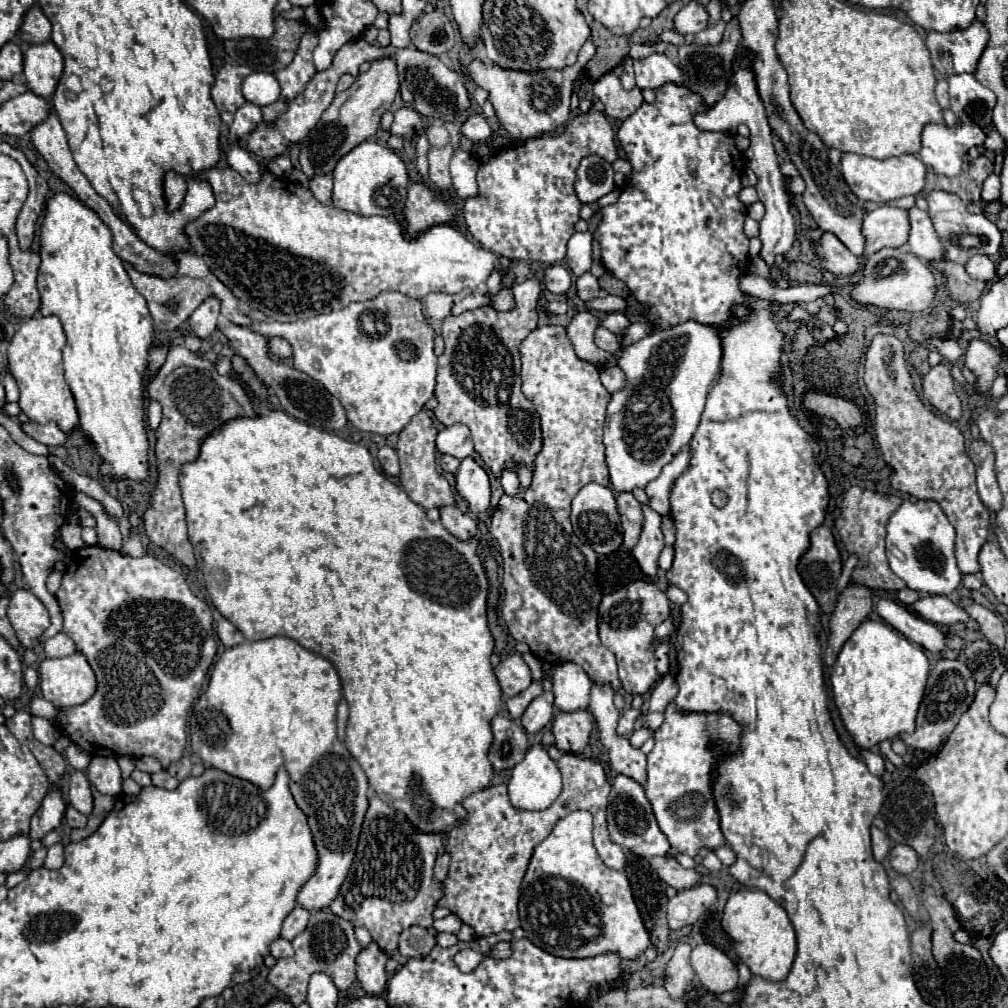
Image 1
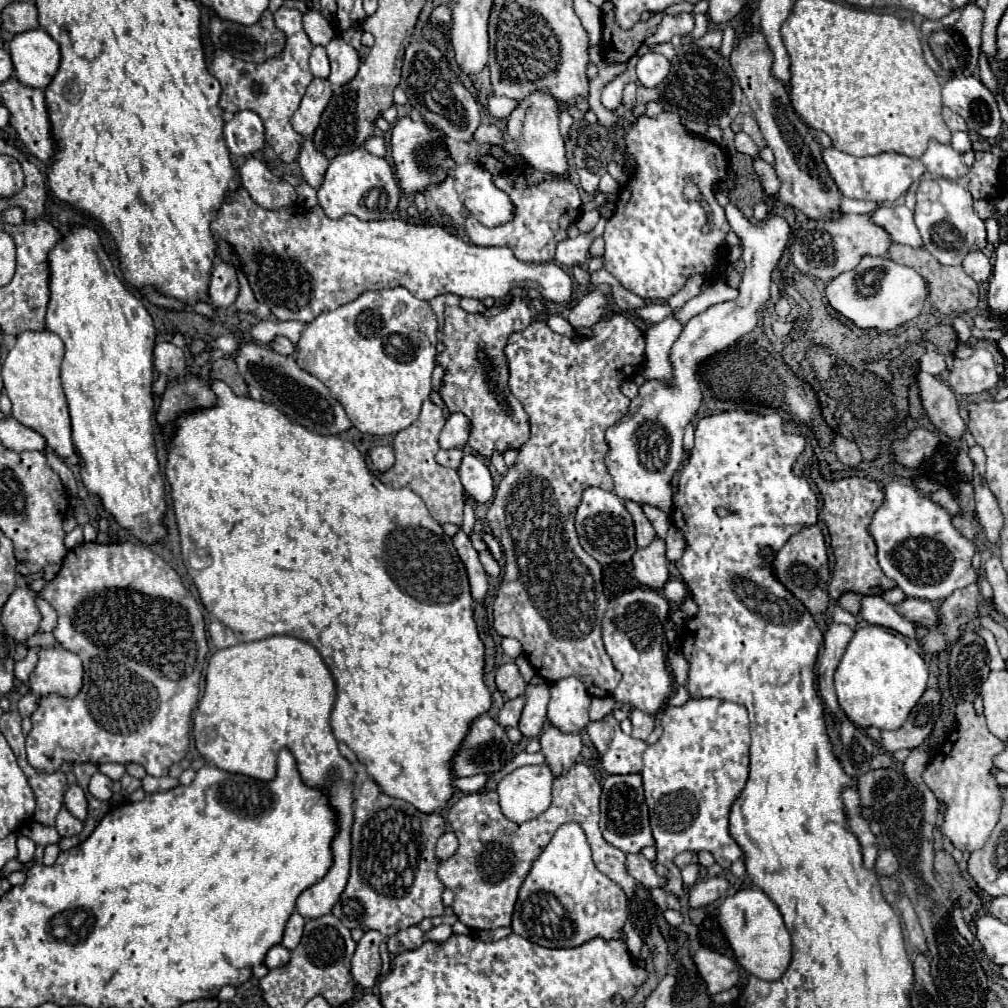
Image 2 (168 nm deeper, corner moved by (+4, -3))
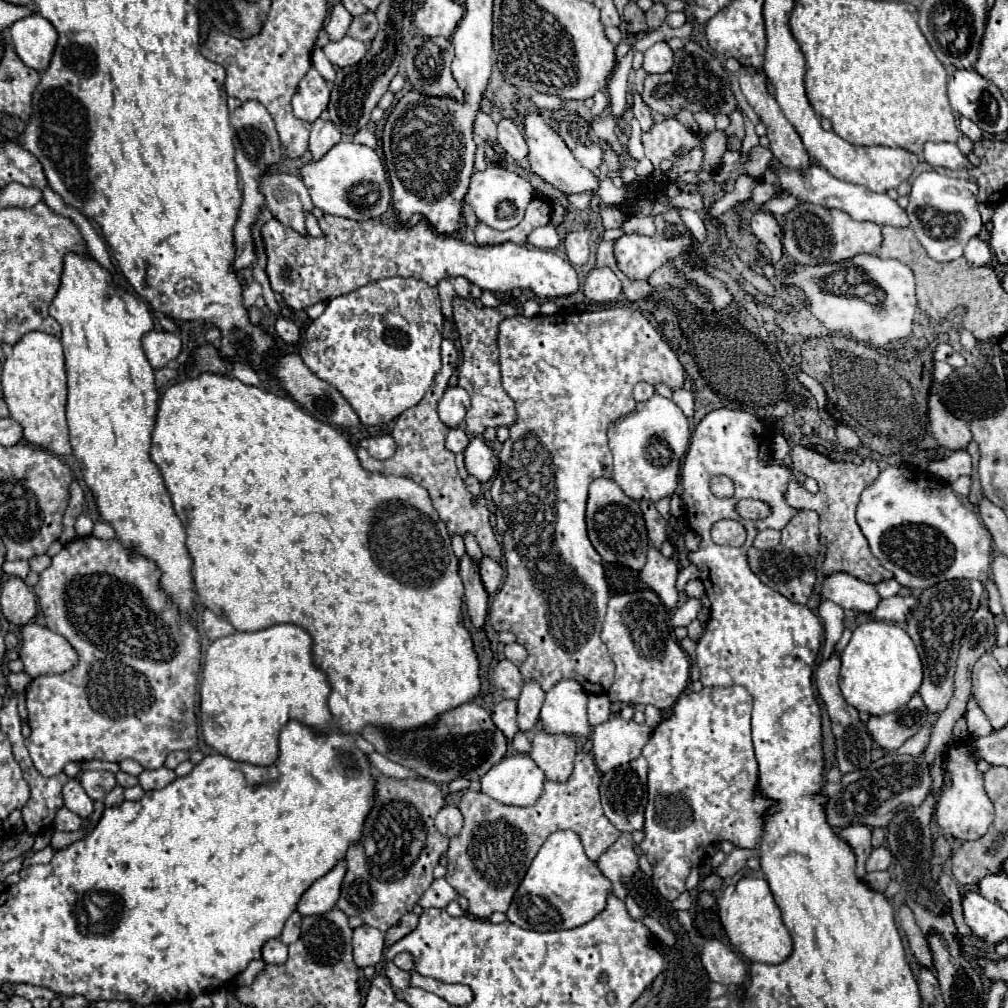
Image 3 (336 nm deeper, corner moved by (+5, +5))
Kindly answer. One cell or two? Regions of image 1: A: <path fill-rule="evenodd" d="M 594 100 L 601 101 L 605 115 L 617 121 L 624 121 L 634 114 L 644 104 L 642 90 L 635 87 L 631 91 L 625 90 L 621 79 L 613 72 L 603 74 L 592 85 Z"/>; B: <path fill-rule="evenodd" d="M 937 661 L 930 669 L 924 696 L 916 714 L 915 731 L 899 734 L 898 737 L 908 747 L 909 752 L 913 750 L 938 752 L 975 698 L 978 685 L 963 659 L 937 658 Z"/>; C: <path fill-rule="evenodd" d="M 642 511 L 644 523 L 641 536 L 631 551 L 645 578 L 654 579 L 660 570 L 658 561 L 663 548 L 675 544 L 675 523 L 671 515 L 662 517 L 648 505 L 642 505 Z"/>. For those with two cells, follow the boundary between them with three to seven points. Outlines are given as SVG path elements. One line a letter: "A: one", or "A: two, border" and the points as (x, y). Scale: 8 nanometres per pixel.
A: one
B: one
C: two, border (662, 517), (661, 530), (666, 544)

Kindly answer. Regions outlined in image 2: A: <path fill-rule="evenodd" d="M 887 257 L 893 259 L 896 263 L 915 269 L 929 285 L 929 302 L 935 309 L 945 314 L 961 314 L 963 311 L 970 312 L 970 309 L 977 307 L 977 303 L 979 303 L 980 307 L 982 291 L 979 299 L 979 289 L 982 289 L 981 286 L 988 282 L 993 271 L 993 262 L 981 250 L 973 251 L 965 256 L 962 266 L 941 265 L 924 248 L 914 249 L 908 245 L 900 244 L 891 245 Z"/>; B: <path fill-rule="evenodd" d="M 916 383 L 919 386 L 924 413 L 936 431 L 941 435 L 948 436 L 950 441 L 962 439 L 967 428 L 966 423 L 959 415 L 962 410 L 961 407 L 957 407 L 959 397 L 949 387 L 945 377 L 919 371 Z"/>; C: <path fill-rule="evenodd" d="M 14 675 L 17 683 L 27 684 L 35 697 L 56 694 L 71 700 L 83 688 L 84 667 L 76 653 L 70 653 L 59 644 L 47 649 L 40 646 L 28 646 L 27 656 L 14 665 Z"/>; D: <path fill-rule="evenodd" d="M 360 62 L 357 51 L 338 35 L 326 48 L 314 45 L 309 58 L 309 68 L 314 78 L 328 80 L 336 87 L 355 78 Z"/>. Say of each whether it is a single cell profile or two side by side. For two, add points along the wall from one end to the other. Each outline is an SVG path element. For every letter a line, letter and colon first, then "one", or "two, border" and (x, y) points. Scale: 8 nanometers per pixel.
A: two, border (962, 265), (962, 268), (981, 285)
B: one
C: two, border (41, 647), (38, 651), (36, 664), (27, 679), (27, 683)
D: two, border (326, 48), (329, 64), (328, 79)

